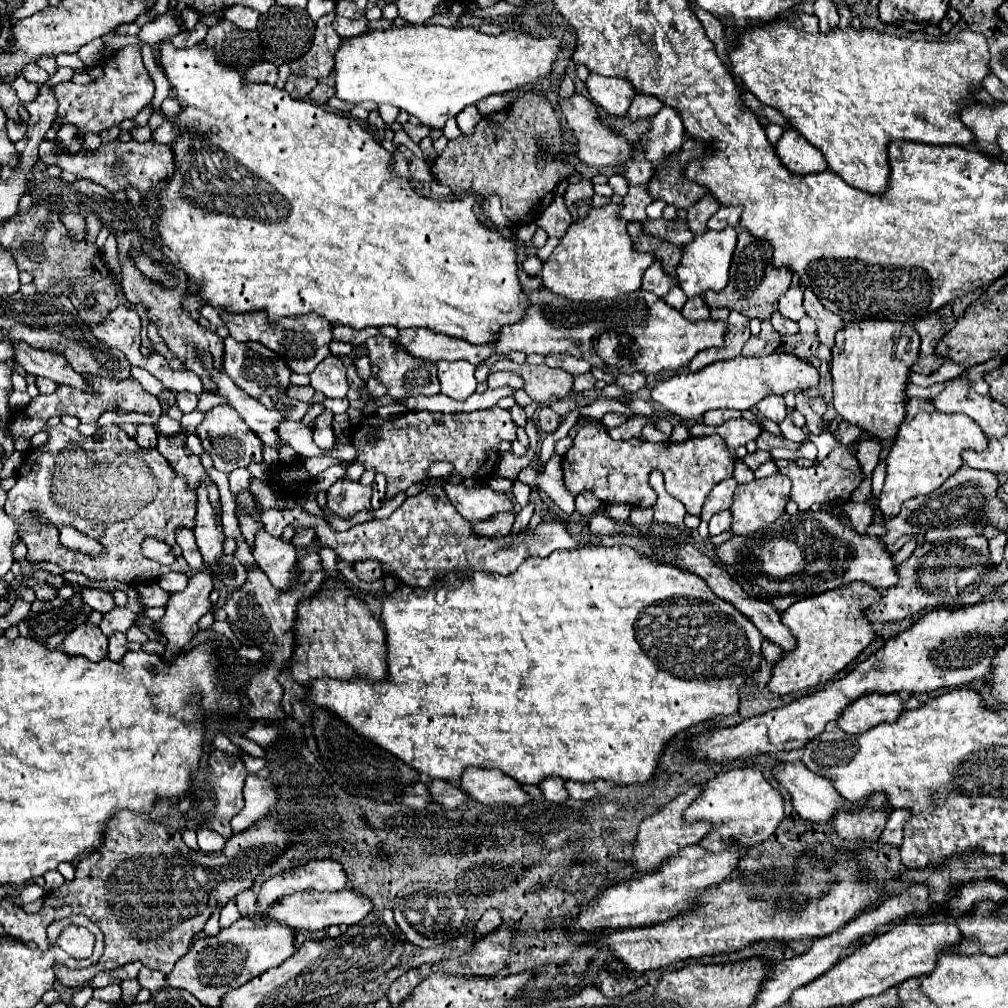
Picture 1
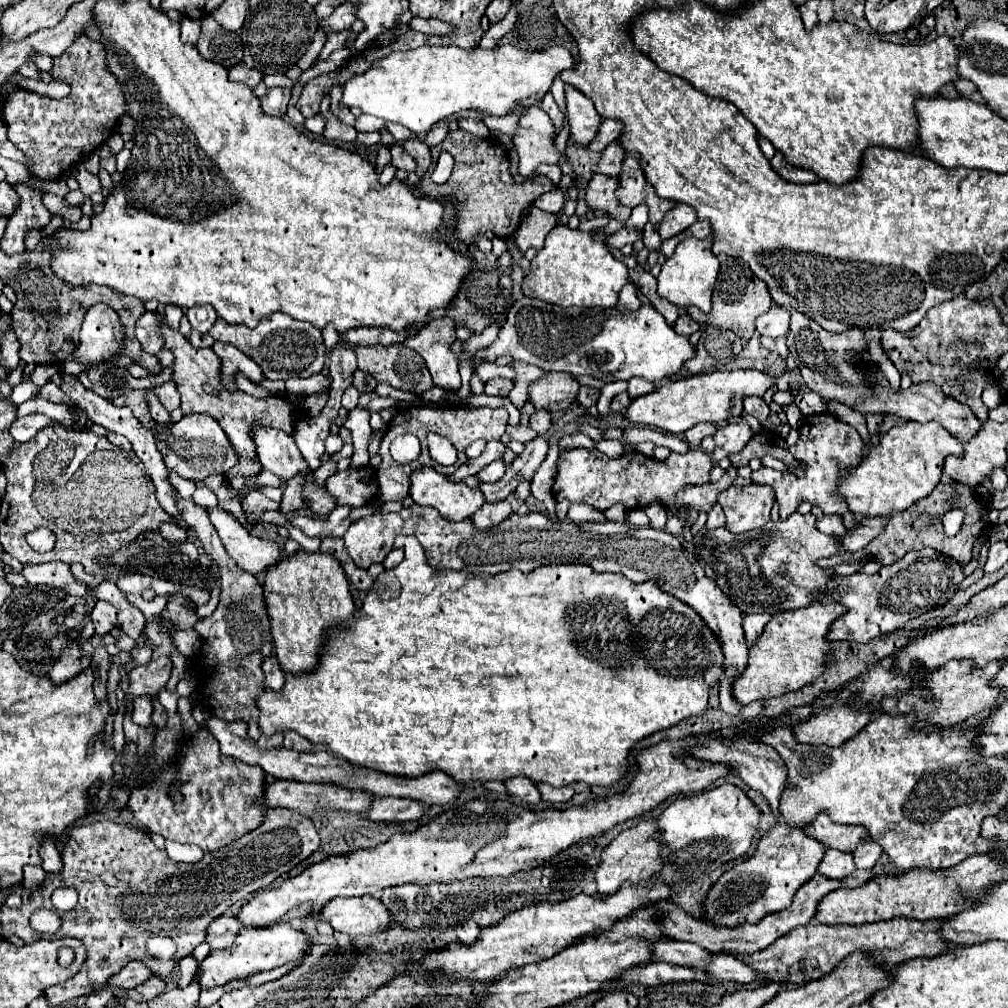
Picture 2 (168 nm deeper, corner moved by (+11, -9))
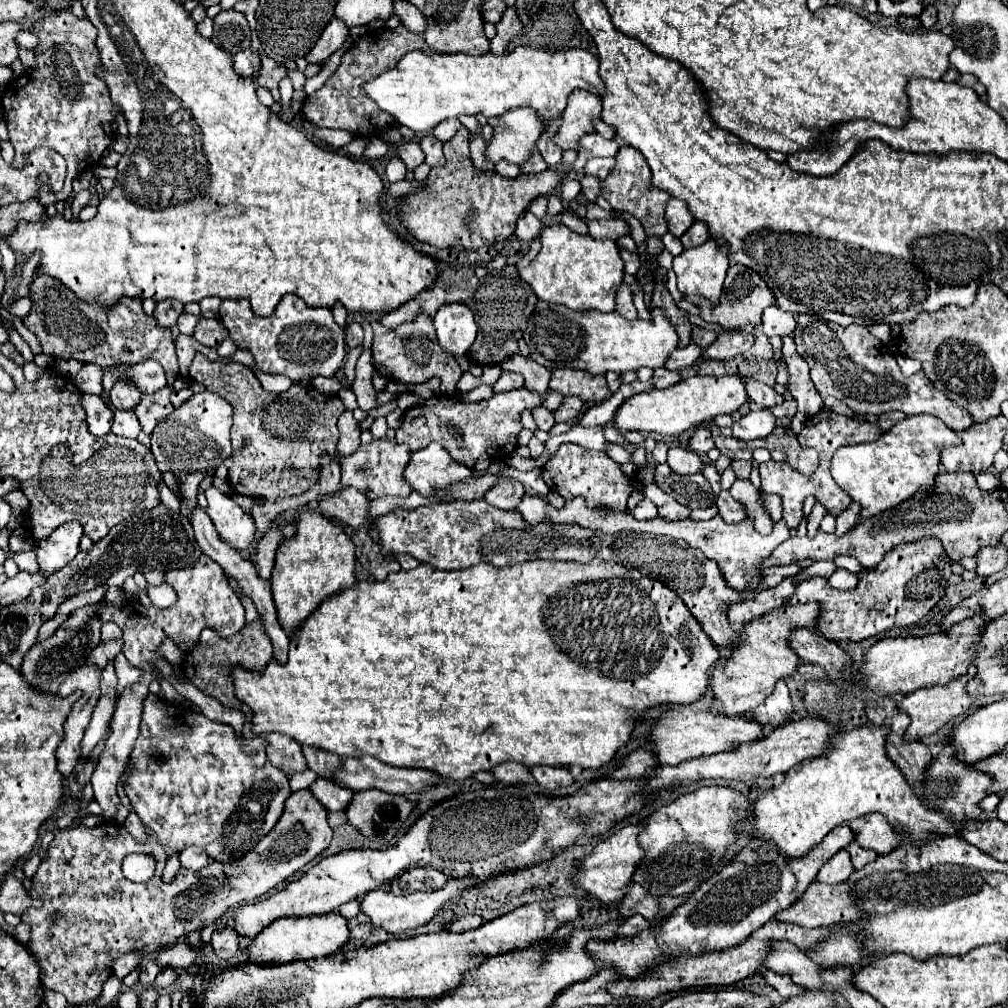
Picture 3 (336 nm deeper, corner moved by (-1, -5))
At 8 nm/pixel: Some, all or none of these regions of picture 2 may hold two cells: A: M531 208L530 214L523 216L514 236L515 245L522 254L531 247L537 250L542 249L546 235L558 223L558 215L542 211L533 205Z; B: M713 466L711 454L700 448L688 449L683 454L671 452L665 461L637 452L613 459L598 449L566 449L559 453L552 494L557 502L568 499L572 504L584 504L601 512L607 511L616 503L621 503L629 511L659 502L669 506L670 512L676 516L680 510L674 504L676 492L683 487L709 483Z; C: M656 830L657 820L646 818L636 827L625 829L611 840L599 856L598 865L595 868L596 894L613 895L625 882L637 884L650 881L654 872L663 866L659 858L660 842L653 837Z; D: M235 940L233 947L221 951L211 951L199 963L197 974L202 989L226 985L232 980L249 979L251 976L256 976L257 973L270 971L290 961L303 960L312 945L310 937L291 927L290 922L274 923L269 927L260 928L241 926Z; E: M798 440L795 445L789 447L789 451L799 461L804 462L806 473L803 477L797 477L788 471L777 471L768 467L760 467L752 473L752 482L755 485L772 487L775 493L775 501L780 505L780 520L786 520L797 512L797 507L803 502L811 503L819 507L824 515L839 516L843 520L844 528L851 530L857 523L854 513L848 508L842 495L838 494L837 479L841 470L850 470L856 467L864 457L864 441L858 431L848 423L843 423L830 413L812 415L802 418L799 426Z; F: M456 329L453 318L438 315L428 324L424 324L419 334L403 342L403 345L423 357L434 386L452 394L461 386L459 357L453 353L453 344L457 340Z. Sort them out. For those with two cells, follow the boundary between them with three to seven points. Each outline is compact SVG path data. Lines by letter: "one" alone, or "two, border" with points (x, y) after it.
A: one
B: one
C: one
D: one
E: one
F: one

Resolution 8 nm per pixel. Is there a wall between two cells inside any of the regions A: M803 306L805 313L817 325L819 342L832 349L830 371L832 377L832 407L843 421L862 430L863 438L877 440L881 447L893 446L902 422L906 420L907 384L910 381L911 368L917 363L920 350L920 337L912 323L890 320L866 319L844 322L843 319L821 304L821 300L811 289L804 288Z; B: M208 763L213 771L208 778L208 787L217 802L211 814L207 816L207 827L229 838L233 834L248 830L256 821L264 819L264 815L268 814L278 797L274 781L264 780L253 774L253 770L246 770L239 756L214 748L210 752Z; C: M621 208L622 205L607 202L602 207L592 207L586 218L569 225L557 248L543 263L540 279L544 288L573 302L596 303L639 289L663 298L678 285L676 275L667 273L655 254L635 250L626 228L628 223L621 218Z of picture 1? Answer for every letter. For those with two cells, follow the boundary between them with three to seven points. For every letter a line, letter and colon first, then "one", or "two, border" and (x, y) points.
A: two, border (844, 322), (834, 334), (832, 348)
B: two, border (246, 770), (242, 789), (243, 806), (228, 823), (233, 833)
C: two, border (656, 261), (643, 273), (642, 288)

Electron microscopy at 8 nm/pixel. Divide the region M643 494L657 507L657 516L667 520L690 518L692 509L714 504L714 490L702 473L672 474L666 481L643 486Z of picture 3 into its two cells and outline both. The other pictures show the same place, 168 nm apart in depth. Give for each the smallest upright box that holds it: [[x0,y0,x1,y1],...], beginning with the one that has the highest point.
[[658,473,714,509],[643,482,691,520]]

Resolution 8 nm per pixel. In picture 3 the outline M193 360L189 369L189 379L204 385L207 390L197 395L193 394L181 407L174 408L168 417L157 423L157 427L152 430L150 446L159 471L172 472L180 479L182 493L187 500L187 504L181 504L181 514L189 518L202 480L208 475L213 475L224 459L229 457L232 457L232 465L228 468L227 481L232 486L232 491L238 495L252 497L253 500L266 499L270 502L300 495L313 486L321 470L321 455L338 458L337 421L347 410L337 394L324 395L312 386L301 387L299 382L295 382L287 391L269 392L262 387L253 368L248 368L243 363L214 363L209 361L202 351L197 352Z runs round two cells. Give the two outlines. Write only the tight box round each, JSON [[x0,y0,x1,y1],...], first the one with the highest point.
[[189,351,347,502],[150,390,233,518]]

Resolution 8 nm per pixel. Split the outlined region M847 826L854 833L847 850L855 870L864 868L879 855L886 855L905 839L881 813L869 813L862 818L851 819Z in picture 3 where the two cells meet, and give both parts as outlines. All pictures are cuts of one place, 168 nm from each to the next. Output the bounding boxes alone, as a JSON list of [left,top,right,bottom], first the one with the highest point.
[[847,813,904,855],[847,840,879,870]]

